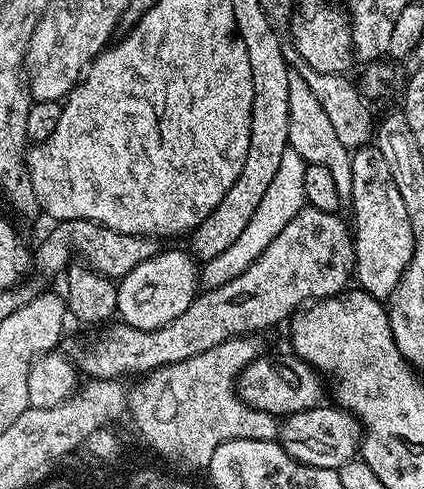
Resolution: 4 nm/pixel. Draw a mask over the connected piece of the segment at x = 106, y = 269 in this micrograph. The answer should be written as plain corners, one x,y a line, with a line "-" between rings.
61,220
51,225
53,228
44,236
44,241
34,248
34,272
40,276
58,277
73,263
75,252
80,252
79,259
85,265
112,281
119,281
120,277
130,274
134,266
146,262
151,256
161,251
159,239
151,236
135,236
114,230
105,224
93,220

